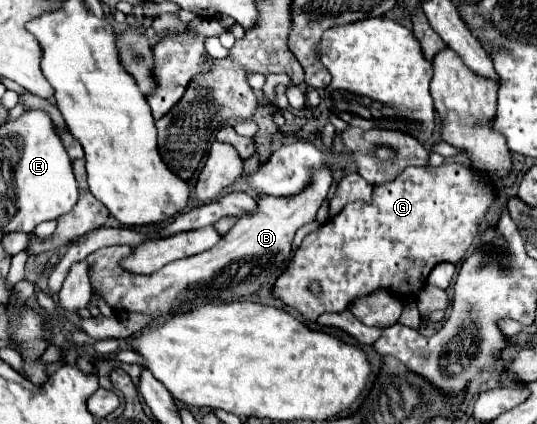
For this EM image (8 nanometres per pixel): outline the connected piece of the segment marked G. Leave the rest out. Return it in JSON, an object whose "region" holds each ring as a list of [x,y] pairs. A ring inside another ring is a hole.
{"region":[[[444,163],[440,167],[408,167],[402,175],[398,175],[398,179],[374,185],[372,199],[368,203],[348,203],[344,211],[340,211],[334,219],[328,219],[320,231],[312,231],[296,249],[288,267],[274,281],[274,297],[302,313],[308,321],[316,321],[322,313],[344,311],[352,301],[370,295],[376,289],[384,289],[404,303],[416,301],[434,265],[442,261],[458,263],[472,247],[482,219],[494,203],[494,195],[494,189],[486,181],[478,179],[468,165]],[[314,281],[320,285],[320,293],[310,289]]]}

